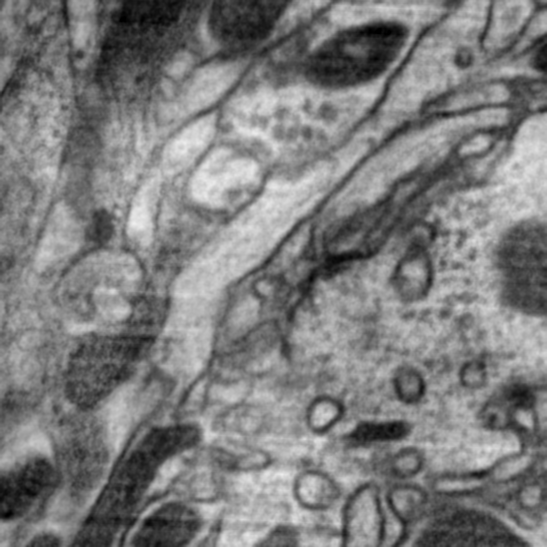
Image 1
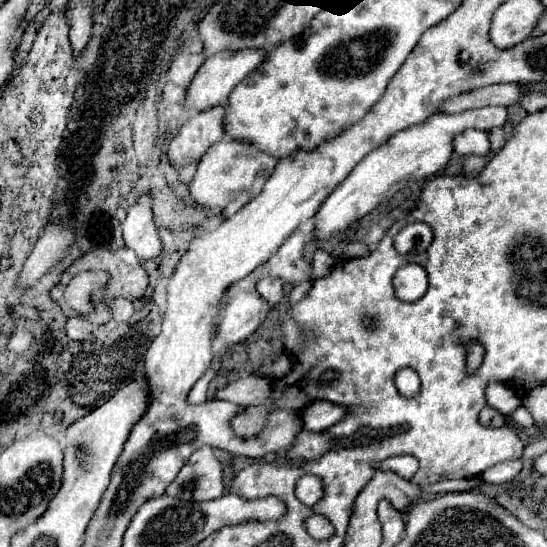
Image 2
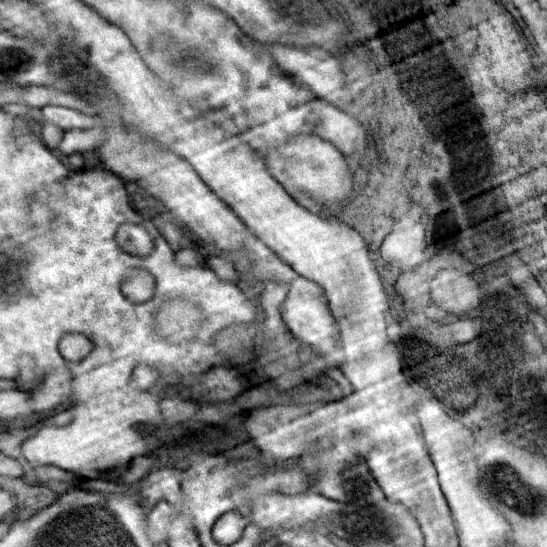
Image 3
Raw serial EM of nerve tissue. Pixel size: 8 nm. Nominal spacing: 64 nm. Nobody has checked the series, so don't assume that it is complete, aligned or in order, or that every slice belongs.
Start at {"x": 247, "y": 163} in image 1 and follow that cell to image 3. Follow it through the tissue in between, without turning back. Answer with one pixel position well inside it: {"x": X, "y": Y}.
{"x": 307, "y": 167}

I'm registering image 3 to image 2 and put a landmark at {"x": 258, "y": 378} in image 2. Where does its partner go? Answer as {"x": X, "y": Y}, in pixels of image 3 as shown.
{"x": 288, "y": 378}

